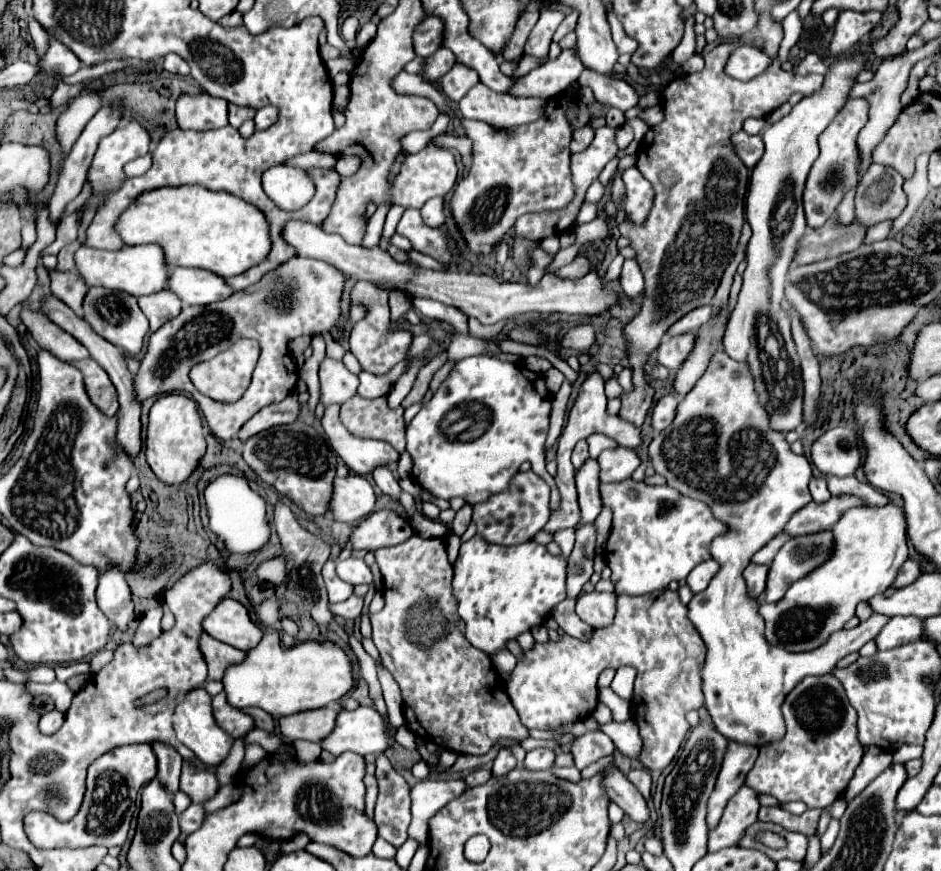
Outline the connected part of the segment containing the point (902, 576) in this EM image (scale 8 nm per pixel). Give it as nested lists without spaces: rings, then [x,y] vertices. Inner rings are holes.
[[[907,560],[903,564],[903,570],[899,572],[899,578],[895,580],[895,588],[903,588],[903,586],[909,586],[911,582],[915,582],[919,578],[921,570],[919,570],[919,564],[915,560]]]

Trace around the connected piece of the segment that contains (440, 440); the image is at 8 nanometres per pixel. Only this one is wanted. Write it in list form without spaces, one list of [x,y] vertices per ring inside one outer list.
[[[491,356],[463,358],[405,430],[413,460],[411,478],[435,498],[449,502],[459,496],[473,506],[505,490],[519,466],[531,462],[533,472],[549,482],[551,508],[557,508],[559,492],[545,470],[549,414],[551,392],[545,388],[543,374]]]

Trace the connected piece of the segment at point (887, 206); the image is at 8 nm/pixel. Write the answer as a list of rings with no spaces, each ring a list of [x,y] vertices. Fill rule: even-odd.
[[[871,164],[855,194],[855,216],[865,226],[895,220],[907,206],[901,174],[883,164]]]

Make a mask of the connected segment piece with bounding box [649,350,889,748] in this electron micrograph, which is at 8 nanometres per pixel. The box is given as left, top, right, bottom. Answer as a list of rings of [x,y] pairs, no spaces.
[[[723,350],[715,352],[705,374],[677,406],[675,422],[667,426],[667,430],[659,432],[649,444],[649,456],[655,472],[663,474],[669,486],[677,488],[685,496],[709,504],[715,518],[723,520],[731,530],[729,534],[715,538],[715,544],[711,544],[713,560],[721,564],[721,570],[715,574],[711,584],[703,592],[695,594],[689,602],[689,618],[707,646],[707,662],[701,678],[705,678],[705,706],[713,718],[713,724],[727,740],[733,742],[751,744],[757,748],[769,742],[777,742],[785,736],[781,706],[787,694],[805,676],[823,676],[833,672],[835,664],[843,656],[847,656],[849,652],[857,652],[863,644],[873,640],[889,618],[873,614],[867,622],[861,622],[853,630],[839,630],[839,634],[831,634],[831,638],[823,646],[819,646],[819,650],[811,650],[807,654],[787,654],[787,650],[779,650],[779,646],[771,646],[765,640],[763,618],[759,618],[757,612],[759,602],[747,596],[743,570],[747,568],[751,554],[755,554],[755,550],[763,548],[771,538],[775,538],[783,530],[791,514],[795,514],[803,504],[811,500],[807,486],[813,478],[813,470],[805,456],[791,452],[789,444],[785,442],[785,434],[769,428],[767,414],[763,414],[763,406],[759,406],[755,398],[751,372],[745,362],[731,360]]]

